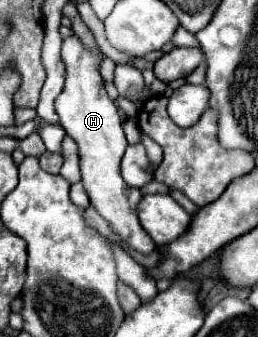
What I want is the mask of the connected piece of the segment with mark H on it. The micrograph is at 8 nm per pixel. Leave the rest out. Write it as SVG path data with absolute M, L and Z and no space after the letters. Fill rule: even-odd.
M69 36L63 40L61 48L61 58L67 66L67 78L65 78L65 88L61 96L55 100L55 110L61 118L61 126L67 130L67 134L77 142L79 148L79 168L83 176L83 186L85 192L91 200L91 206L103 216L113 232L129 244L129 248L141 252L141 254L151 254L157 246L147 236L147 232L141 228L139 218L137 218L137 204L143 198L139 188L131 188L125 184L119 172L119 164L127 146L123 128L121 128L121 118L117 112L117 106L105 92L103 78L99 74L99 62L103 58L101 52L93 54L83 48L77 36Z

